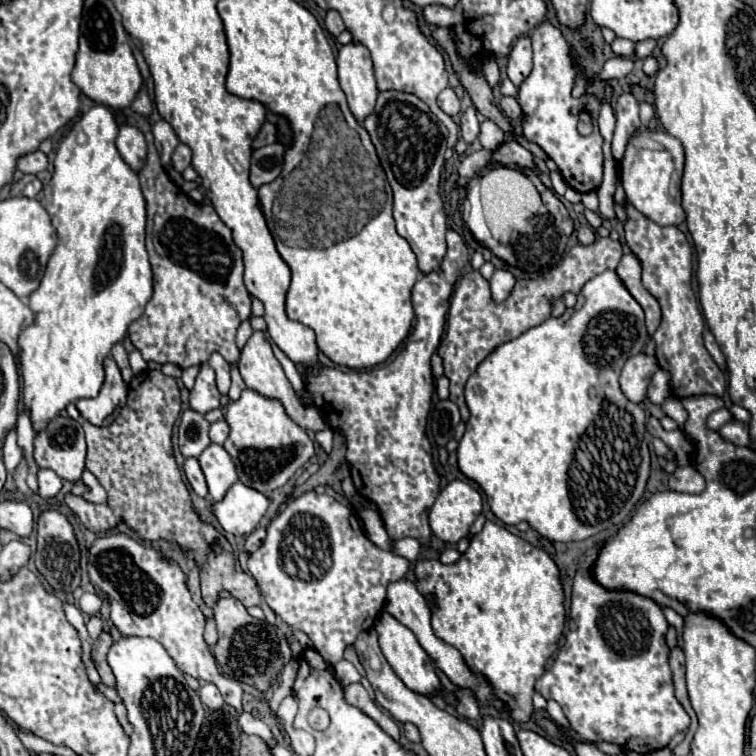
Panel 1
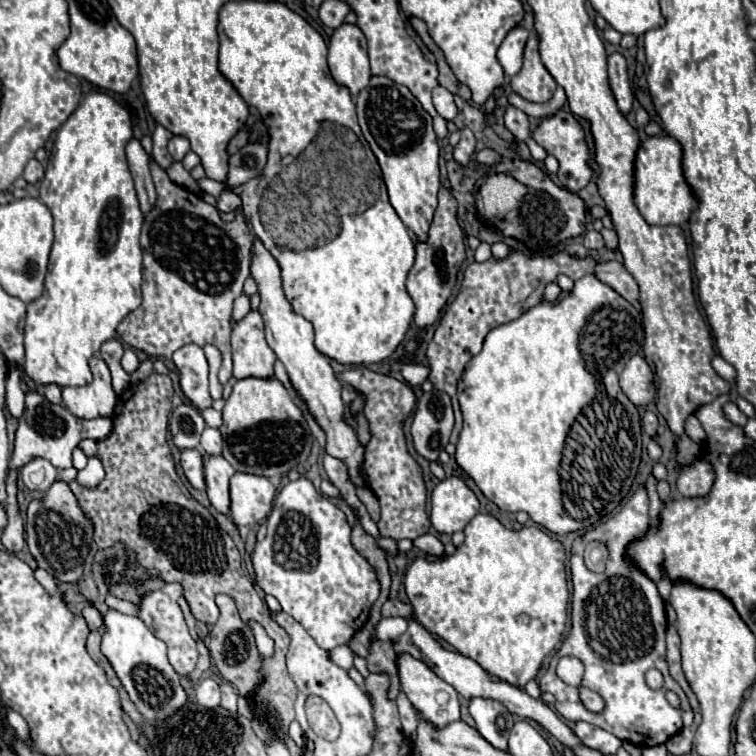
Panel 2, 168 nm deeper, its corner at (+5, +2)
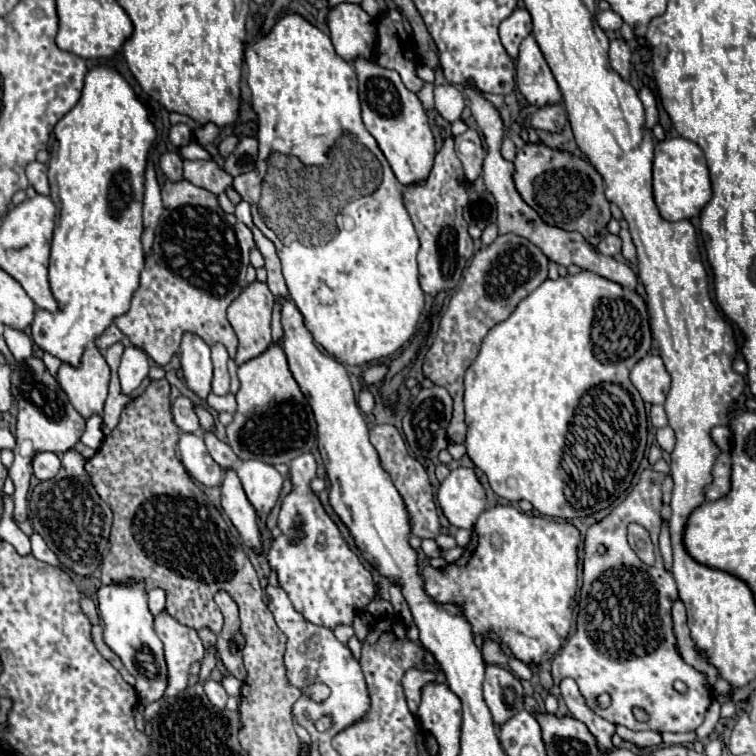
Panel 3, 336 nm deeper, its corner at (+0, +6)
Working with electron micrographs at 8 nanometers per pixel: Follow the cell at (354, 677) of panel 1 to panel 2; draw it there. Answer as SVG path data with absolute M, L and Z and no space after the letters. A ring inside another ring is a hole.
M337 645L337 647L331 649L329 653L331 653L331 659L333 659L339 667L343 667L343 669L349 669L349 667L353 665L353 651L351 651L349 645Z

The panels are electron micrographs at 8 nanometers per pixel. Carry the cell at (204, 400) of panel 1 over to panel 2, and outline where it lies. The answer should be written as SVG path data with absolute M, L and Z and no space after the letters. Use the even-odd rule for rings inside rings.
M183 345L173 353L173 363L179 369L179 383L183 395L197 407L211 407L213 399L207 389L207 359L199 345Z

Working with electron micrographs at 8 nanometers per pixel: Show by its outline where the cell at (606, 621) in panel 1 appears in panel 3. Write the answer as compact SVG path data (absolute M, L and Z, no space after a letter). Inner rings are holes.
M652 469L642 471L626 499L608 517L588 527L584 539L584 575L576 633L552 659L550 673L554 685L572 677L578 683L586 705L614 725L624 725L632 731L650 729L656 733L686 733L694 731L704 721L704 713L710 705L710 691L706 689L702 673L682 661L672 633L668 591L676 591L676 583L672 573L664 569L658 551L658 533L662 523L660 483L664 477L664 473L656 473ZM628 523L640 523L648 529L656 555L656 563L652 567L644 565L630 549L626 541ZM598 545L604 545L608 553L598 555ZM676 679L688 685L688 695L674 691L672 683ZM604 691L612 697L610 711L600 711L596 707L596 695ZM634 707L644 709L648 713L648 721L636 721L632 713Z

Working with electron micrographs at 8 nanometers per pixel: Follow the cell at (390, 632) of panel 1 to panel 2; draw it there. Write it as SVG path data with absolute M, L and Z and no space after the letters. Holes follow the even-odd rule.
M399 655L399 657L397 657L397 667L399 667L401 689L407 693L409 701L411 701L413 707L419 711L421 719L433 723L437 729L443 729L445 725L449 725L449 723L461 719L459 694L449 683L445 683L443 679L439 679L425 663L413 659L411 655ZM441 693L445 693L443 699L439 697Z

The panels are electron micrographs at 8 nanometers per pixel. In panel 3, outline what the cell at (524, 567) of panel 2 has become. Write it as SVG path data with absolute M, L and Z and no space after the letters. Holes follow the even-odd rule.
M496 505L480 513L472 539L466 545L462 557L440 569L426 565L420 575L424 579L424 591L436 603L458 605L462 615L472 625L474 635L494 633L516 659L526 665L540 665L556 655L568 637L572 625L572 611L576 607L576 551L580 545L580 533L574 525L562 521L548 521L544 517L530 517L512 505Z

